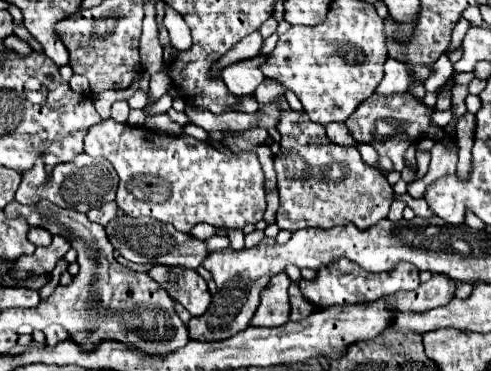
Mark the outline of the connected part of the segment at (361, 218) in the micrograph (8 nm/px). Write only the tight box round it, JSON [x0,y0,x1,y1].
[275,112,395,232]

